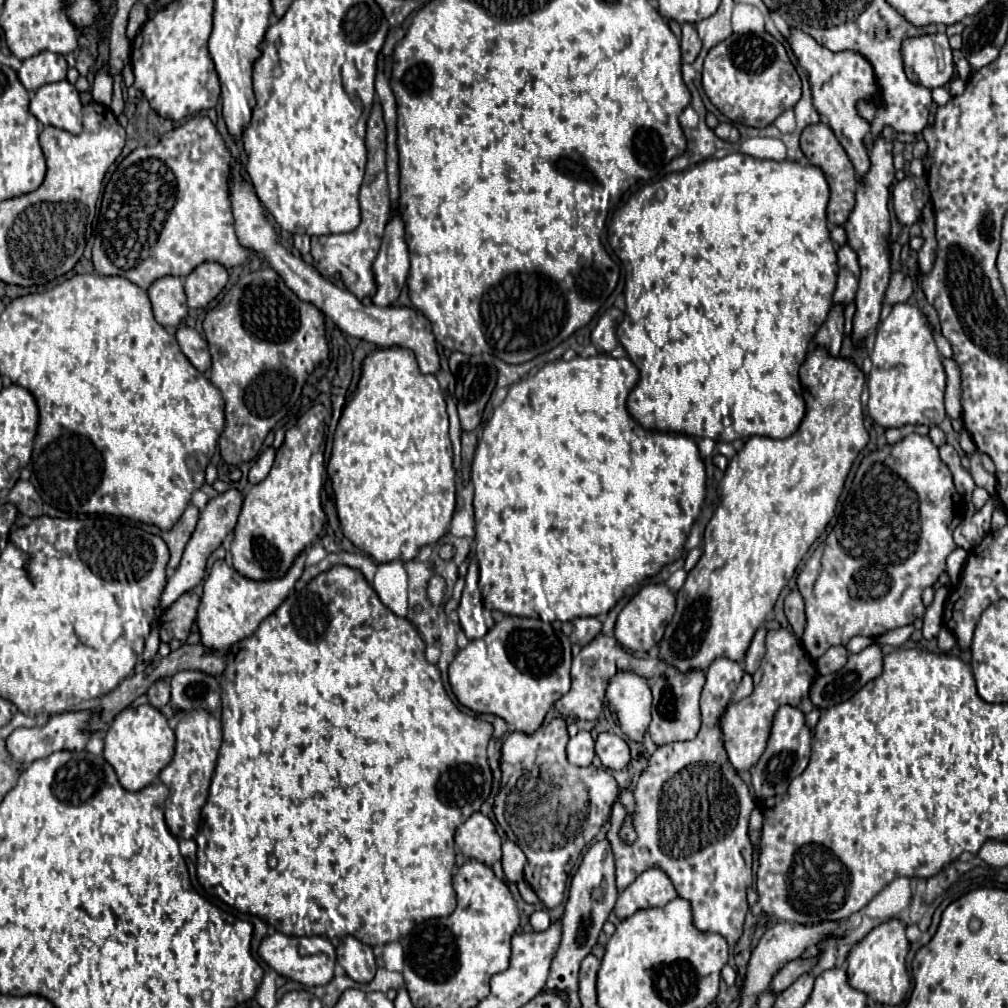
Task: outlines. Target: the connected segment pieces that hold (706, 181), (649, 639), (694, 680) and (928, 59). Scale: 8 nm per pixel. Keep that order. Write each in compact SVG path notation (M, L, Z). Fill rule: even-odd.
M732 153L724 159L706 159L682 173L666 175L654 185L642 187L622 209L613 214L607 229L608 239L613 251L618 252L618 259L626 271L626 311L624 321L618 327L618 339L630 361L640 371L640 381L628 395L628 411L644 429L684 433L688 437L708 437L714 441L734 441L748 439L752 435L786 439L800 427L806 415L806 401L802 395L798 369L806 359L808 347L820 329L820 323L824 323L834 303L832 293L838 275L836 249L826 227L826 203L828 183L818 167L800 167L788 159L760 161L742 153ZM658 189L666 191L662 201L656 199Z
M652 583L642 587L622 609L616 621L616 639L622 647L630 651L650 651L654 645L658 645L664 637L664 631L674 615L676 607L676 595L670 591L664 583Z
M690 669L690 671L668 671L656 677L652 685L652 723L648 733L656 745L674 743L674 741L692 741L700 731L700 693L706 683L706 671Z
M946 33L908 37L902 43L906 77L926 89L944 87L952 79L954 63Z

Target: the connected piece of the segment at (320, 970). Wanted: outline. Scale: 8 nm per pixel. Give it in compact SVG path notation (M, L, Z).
M274 933L262 941L258 953L272 969L276 969L276 973L280 973L292 981L298 981L302 985L308 985L308 987L330 983L334 977L336 949L326 937L320 937L320 935L290 937L284 933Z

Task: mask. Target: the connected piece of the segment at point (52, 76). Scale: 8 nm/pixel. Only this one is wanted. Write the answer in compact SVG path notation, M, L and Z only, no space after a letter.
M42 51L42 53L22 61L18 77L28 91L30 89L34 91L34 89L42 87L44 83L54 83L54 81L64 79L66 71L68 71L68 63L66 63L64 55Z

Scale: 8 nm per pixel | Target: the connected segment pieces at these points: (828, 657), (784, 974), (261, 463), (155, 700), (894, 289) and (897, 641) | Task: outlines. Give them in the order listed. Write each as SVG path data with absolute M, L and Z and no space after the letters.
M842 645L830 647L830 649L818 659L818 671L820 671L822 675L834 673L834 671L838 671L840 667L844 667L846 659L848 659L848 651L846 651L846 647L842 647Z
M810 957L810 959L806 959L806 961L800 959L800 961L792 961L792 963L788 963L786 967L782 967L782 971L778 971L778 973L774 975L772 983L770 983L770 993L778 995L778 993L784 991L786 987L790 987L802 973L808 973L814 963L816 963L816 959Z
M270 447L270 449L266 449L266 451L258 457L258 461L252 465L252 469L250 469L250 473L248 473L248 483L250 483L250 485L256 485L256 483L264 481L266 475L270 473L270 469L272 469L272 463L274 463L274 449Z
M160 679L156 681L150 689L148 689L148 699L150 699L150 705L156 707L156 709L162 709L164 705L170 703L170 683Z
M896 271L890 277L890 285L888 291L884 295L884 303L886 305L896 305L896 303L906 303L912 295L912 279L908 275L904 275L902 271Z
M908 625L908 627L900 627L900 629L892 629L884 635L880 635L878 639L874 639L876 645L884 647L884 645L892 645L892 647L900 647L906 639L909 639L912 635L912 631L915 631L915 627Z

